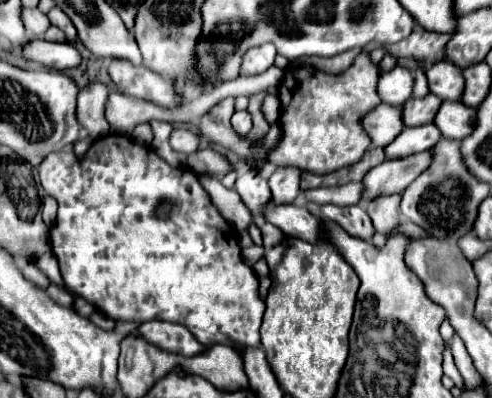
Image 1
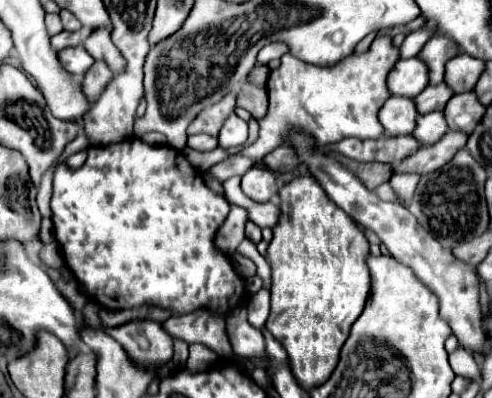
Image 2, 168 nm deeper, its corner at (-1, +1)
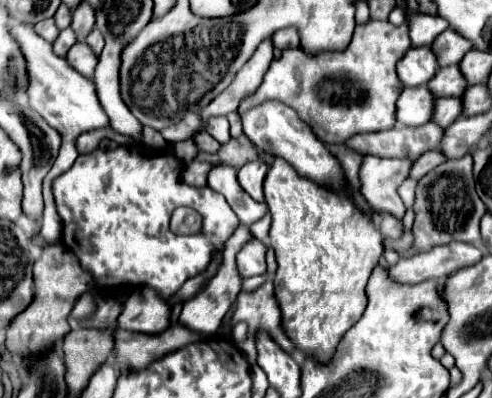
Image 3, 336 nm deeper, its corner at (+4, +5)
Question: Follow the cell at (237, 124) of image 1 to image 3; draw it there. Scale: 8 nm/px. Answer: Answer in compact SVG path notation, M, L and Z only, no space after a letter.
M211 117L211 119L207 121L207 131L209 131L211 137L215 137L219 143L227 143L227 141L231 139L227 117Z

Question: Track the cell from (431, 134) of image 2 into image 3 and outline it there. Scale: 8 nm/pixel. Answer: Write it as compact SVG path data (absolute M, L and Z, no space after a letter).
M449 97L449 99L437 99L435 101L431 121L437 123L439 127L445 129L459 117L461 117L461 99L459 97Z

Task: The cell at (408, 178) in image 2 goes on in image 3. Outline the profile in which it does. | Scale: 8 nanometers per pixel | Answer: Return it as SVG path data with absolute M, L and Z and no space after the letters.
M435 149L435 151L427 151L427 153L423 153L423 155L413 163L413 167L411 167L411 171L409 171L409 177L417 181L417 179L421 179L427 171L435 169L437 165L441 165L441 161L445 161L445 155L443 155L443 153L439 153L437 149Z

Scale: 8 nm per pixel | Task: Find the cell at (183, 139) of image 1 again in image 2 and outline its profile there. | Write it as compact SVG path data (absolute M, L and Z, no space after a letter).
M192 135L192 137L188 137L188 147L196 149L196 151L212 151L218 147L218 139L210 137L210 135Z

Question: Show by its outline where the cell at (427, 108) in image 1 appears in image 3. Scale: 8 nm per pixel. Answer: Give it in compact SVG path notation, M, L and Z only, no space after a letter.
M451 65L451 67L439 69L437 75L427 83L427 87L435 97L459 97L465 91L467 81L463 79L459 67Z

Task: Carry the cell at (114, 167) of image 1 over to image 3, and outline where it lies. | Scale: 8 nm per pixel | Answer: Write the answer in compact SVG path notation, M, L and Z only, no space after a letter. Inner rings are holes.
M127 145L115 149L95 149L87 155L79 155L75 165L53 181L53 197L57 213L63 221L61 243L79 259L81 267L91 273L95 287L103 295L111 295L125 287L151 287L161 297L169 299L175 295L175 287L181 287L189 277L205 271L211 255L223 251L225 241L239 225L239 219L225 197L215 193L211 187L193 187L181 179L183 161L173 153L143 155ZM191 207L203 217L203 231L197 235L175 235L169 229L173 209Z

